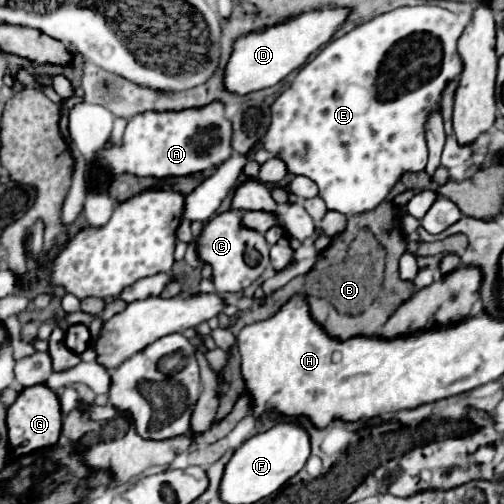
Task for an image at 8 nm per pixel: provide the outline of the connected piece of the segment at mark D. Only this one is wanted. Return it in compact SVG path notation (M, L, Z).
M323 8L315 12L303 12L289 22L267 28L265 32L247 34L239 38L225 68L225 88L235 94L249 94L279 84L289 72L301 68L307 58L321 48L321 44L327 44L331 40L337 28L345 24L347 14L347 8Z

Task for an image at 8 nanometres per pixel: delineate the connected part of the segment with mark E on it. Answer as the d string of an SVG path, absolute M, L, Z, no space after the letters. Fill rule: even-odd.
M405 6L405 8L385 12L381 16L375 16L373 20L353 28L345 36L331 40L311 62L307 62L299 70L293 84L273 102L273 106L271 106L271 126L269 126L267 134L265 134L263 142L261 142L261 148L267 150L273 158L283 160L287 164L289 174L311 178L319 188L319 196L325 200L327 210L335 210L335 212L341 212L345 216L355 216L355 214L369 212L369 210L377 208L387 198L389 190L395 186L395 182L405 172L419 172L427 164L425 122L427 122L431 112L439 110L439 100L441 100L441 92L445 90L445 86L453 78L457 78L461 74L461 70L463 70L463 62L461 62L461 58L457 54L457 40L463 34L463 28L465 26L459 20L459 16L445 10L445 8L439 8L439 6Z

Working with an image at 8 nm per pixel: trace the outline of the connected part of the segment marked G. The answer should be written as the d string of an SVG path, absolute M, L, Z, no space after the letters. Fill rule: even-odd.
M47 386L25 388L7 410L7 444L13 456L31 454L57 444L61 436L61 406L59 398Z

